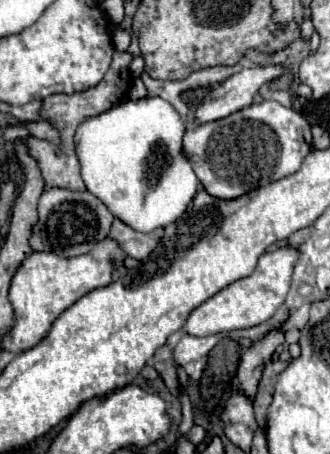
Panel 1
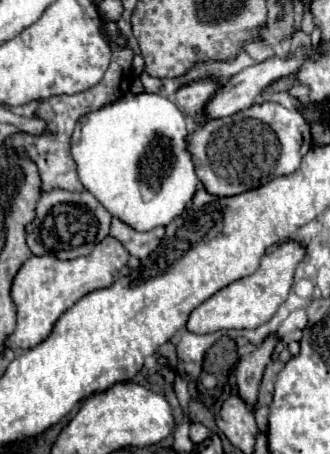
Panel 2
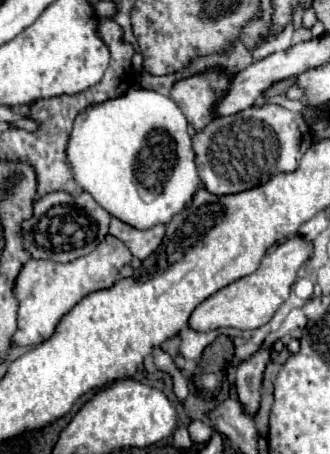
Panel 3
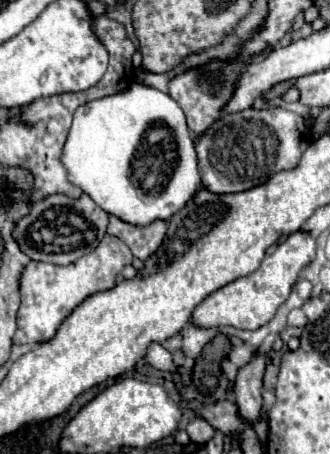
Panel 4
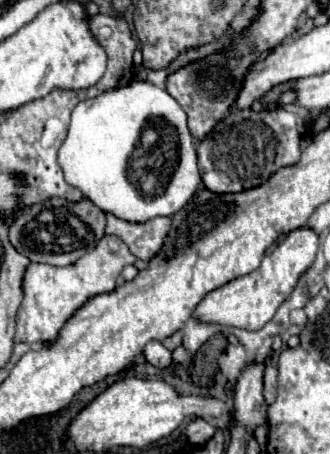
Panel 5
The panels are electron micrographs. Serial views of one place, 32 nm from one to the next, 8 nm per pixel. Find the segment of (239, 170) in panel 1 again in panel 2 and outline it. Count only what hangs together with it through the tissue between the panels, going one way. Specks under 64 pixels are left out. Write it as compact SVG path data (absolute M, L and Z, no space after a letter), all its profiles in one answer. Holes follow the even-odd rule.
M262 102L246 108L244 112L236 112L228 118L210 120L192 134L188 134L188 152L192 152L192 160L196 164L196 174L204 188L214 196L238 196L240 192L248 192L252 188L268 184L276 176L286 176L300 168L300 160L312 148L310 126L298 110L288 110L276 102Z

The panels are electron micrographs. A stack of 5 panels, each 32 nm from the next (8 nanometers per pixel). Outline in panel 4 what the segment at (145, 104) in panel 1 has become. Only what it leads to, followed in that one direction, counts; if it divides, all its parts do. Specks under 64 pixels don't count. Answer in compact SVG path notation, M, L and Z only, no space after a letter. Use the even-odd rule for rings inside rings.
M132 84L120 94L80 106L74 114L62 162L68 170L68 180L90 194L102 210L136 226L152 224L152 220L170 220L192 200L200 186L194 142L182 108L168 94L144 84Z

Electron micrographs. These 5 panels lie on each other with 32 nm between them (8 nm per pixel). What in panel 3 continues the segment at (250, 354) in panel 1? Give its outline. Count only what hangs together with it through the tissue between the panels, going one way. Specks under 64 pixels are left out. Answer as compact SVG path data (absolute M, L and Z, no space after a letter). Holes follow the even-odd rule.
M262 346L258 352L254 352L248 360L238 364L236 368L236 390L238 400L242 402L244 410L250 414L256 414L260 404L260 384L264 368L270 360L272 346Z

